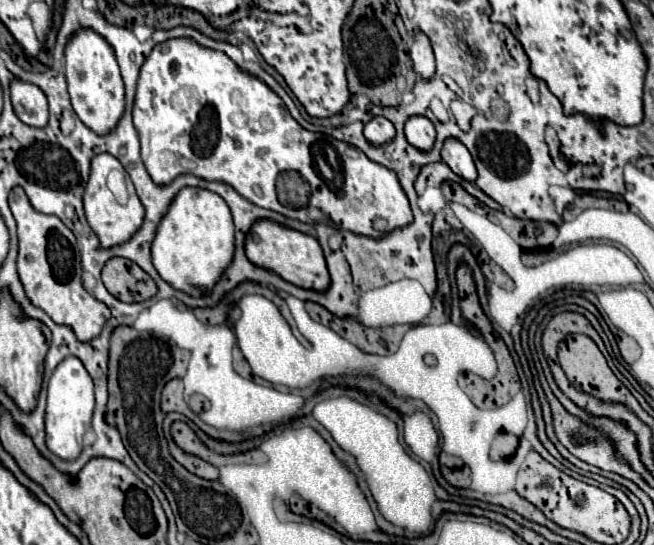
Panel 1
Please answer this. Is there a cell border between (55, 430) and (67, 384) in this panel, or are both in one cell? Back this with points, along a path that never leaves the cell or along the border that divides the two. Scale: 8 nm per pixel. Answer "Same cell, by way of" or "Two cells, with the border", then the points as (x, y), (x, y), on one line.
Same cell, by way of (70, 408)

